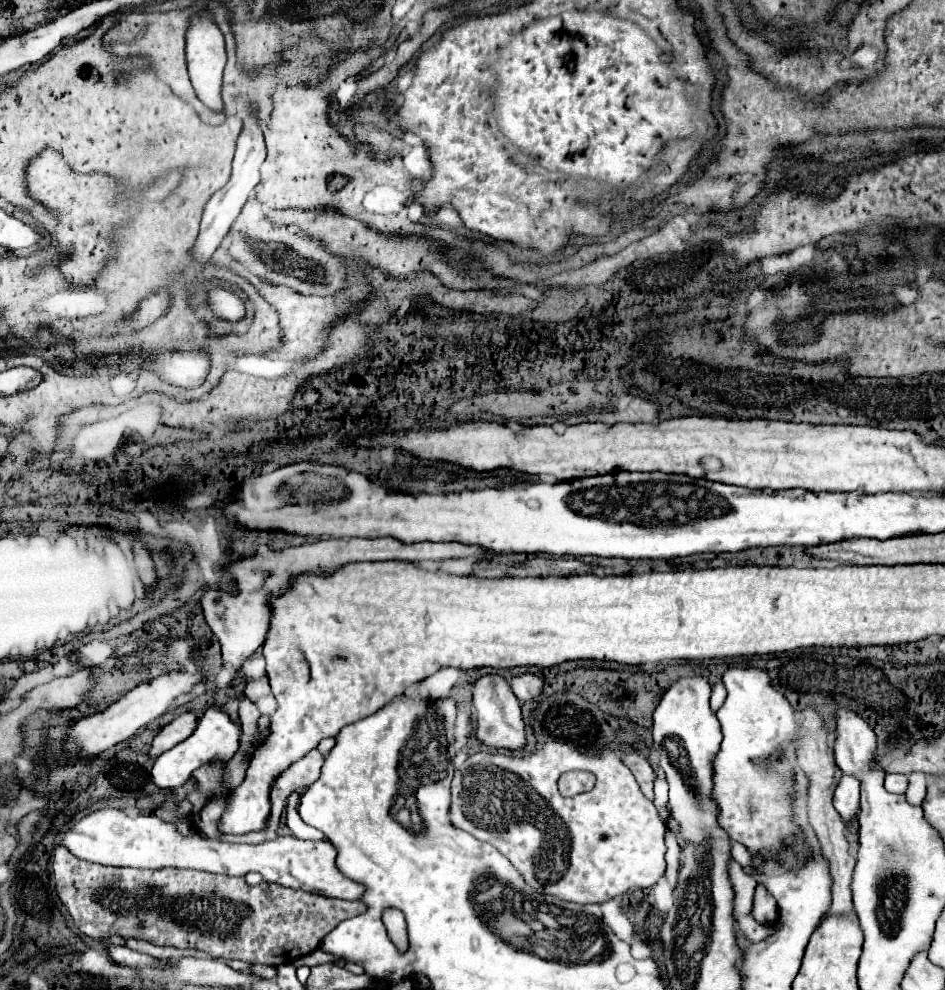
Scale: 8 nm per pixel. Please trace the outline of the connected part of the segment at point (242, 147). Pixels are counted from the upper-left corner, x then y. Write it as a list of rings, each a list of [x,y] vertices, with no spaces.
[[[250,106],[250,116],[246,116],[246,126],[242,128],[242,134],[238,138],[238,148],[236,148],[236,154],[234,154],[234,162],[232,162],[232,176],[230,176],[230,182],[212,194],[212,198],[206,202],[204,206],[204,214],[202,214],[202,224],[200,224],[200,234],[190,250],[190,260],[198,266],[206,264],[212,254],[216,252],[216,248],[220,246],[222,238],[228,234],[230,226],[234,224],[234,220],[238,218],[242,206],[246,204],[250,192],[254,190],[254,186],[260,182],[260,164],[264,162],[266,158],[266,144],[264,144],[264,138],[262,138],[262,130],[258,130],[258,116],[256,116],[256,110],[254,106]]]

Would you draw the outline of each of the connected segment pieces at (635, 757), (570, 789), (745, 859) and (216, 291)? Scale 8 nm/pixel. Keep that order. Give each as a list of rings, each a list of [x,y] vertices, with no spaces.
[[[624,754],[622,756],[622,762],[626,768],[630,768],[630,772],[634,774],[642,794],[648,798],[648,800],[654,800],[654,792],[652,792],[652,782],[654,782],[654,770],[650,768],[648,760],[640,754]]]
[[[572,770],[572,772],[562,774],[562,778],[560,778],[560,794],[562,796],[574,796],[574,794],[590,790],[592,784],[594,784],[594,774],[592,772]]]
[[[732,842],[732,844],[730,844],[730,850],[732,850],[732,858],[734,858],[736,862],[740,862],[740,866],[750,866],[750,864],[748,864],[748,862],[750,862],[750,854],[748,854],[746,846],[742,846],[740,842]]]
[[[212,288],[208,294],[208,306],[216,312],[216,316],[226,320],[240,320],[244,316],[242,300],[224,288]]]

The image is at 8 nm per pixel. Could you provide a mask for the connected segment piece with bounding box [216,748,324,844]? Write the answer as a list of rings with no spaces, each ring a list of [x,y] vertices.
[[[314,748],[304,758],[300,758],[298,762],[294,762],[276,780],[276,784],[270,790],[272,812],[270,812],[270,822],[266,824],[266,830],[262,830],[262,832],[250,832],[244,834],[244,836],[220,836],[216,840],[218,842],[230,842],[230,844],[262,844],[266,840],[276,838],[276,828],[279,826],[280,816],[284,812],[284,806],[286,806],[288,796],[292,792],[306,790],[320,776],[322,764],[324,764],[324,756]]]

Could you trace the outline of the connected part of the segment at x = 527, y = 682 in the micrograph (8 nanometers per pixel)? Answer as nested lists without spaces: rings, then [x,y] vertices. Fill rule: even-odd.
[[[520,672],[510,678],[510,686],[512,686],[514,694],[518,696],[518,700],[526,702],[526,700],[532,700],[540,694],[544,680],[542,680],[542,676],[534,674],[534,672]]]

